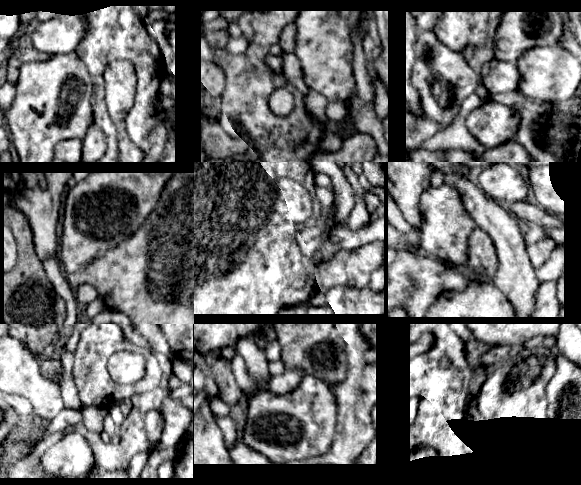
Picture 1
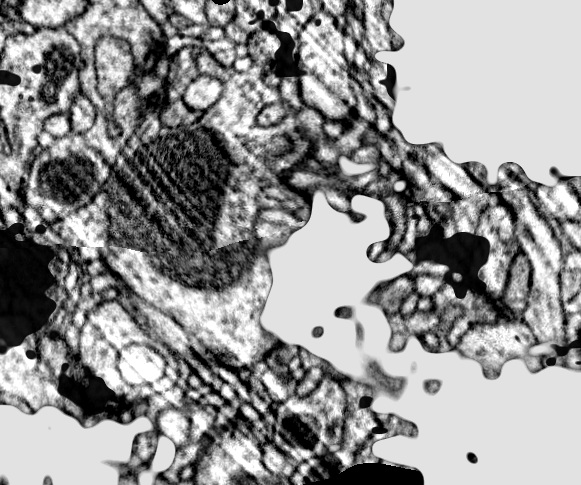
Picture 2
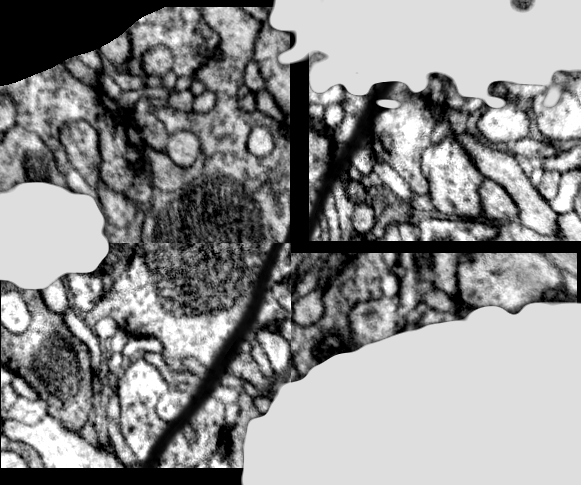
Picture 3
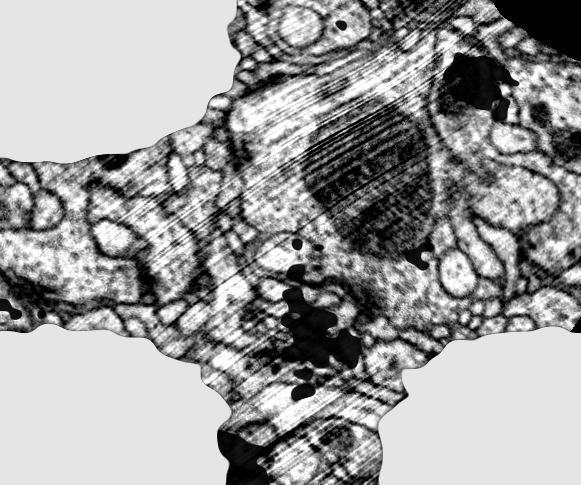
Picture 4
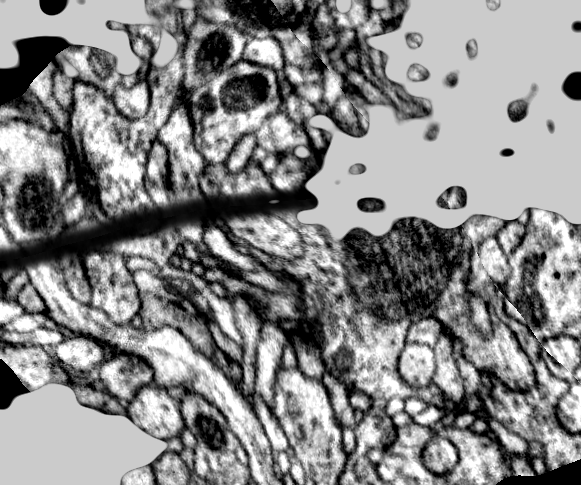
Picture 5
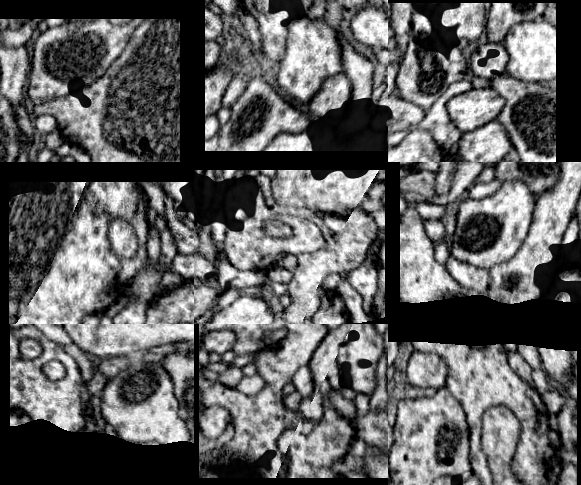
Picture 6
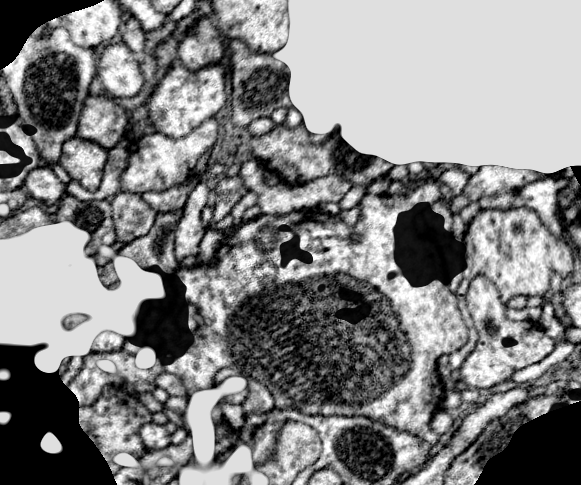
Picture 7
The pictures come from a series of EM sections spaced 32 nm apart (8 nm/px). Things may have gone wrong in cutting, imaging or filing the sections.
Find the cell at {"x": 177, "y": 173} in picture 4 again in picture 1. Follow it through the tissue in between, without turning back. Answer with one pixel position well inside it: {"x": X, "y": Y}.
{"x": 283, "y": 385}

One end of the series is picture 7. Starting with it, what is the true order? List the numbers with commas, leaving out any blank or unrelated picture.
7, 6, 3, 1, 2, 5, 4

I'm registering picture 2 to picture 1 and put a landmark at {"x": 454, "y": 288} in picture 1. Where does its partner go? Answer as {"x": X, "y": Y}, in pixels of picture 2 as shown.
{"x": 486, "y": 320}

